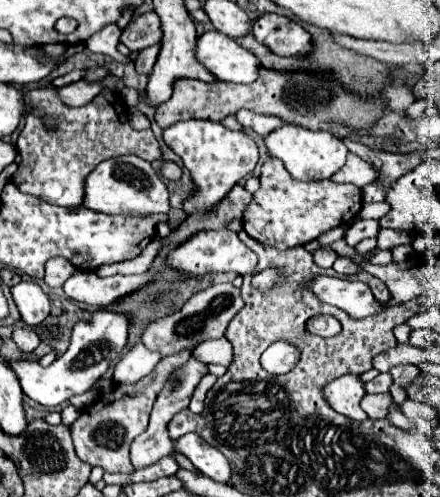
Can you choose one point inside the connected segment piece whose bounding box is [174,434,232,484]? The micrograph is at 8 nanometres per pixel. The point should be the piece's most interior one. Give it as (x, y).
(206, 458)

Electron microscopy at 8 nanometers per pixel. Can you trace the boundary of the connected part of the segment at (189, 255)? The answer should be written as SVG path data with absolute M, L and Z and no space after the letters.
M220 230L220 232L198 232L198 234L194 234L188 242L178 246L168 256L168 264L182 270L182 272L188 272L188 274L204 274L204 272L246 274L246 272L254 272L254 268L258 264L258 258L248 246L244 246L238 240L236 232Z

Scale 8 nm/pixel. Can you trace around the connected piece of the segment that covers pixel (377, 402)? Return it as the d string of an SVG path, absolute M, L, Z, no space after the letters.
M366 394L362 398L362 408L372 420L382 420L388 416L388 408L392 404L390 394Z

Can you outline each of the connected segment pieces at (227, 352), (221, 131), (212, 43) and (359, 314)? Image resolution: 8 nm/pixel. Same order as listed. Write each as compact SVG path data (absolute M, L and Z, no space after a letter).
M214 338L208 342L202 342L192 350L192 355L198 360L204 360L206 364L219 364L230 366L232 364L232 346L226 338Z
M186 120L178 122L172 128L166 128L162 134L168 148L172 148L192 174L196 194L186 200L186 214L194 214L202 208L218 204L230 188L240 182L244 176L252 174L258 162L258 146L246 132L234 132L224 128L220 122L212 120Z
M210 30L198 38L198 60L222 82L250 84L258 78L260 60L236 40Z
M318 276L310 282L312 292L326 304L338 306L354 318L366 318L384 308L374 300L364 282L350 282L342 278Z

